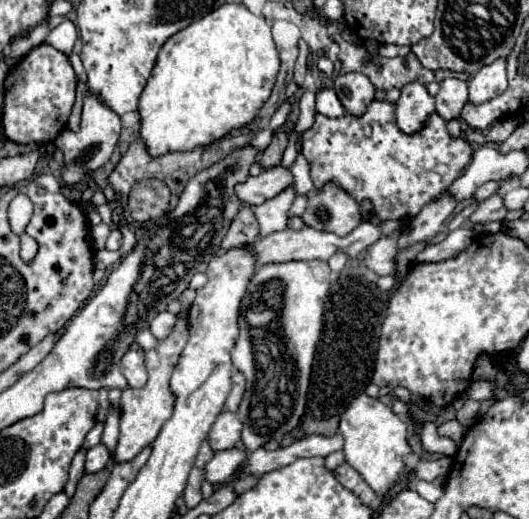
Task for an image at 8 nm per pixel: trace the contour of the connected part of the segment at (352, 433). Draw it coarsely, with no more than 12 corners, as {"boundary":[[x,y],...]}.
{"boundary":[[379,399],[341,415],[345,459],[387,495],[405,471],[407,423]]}

